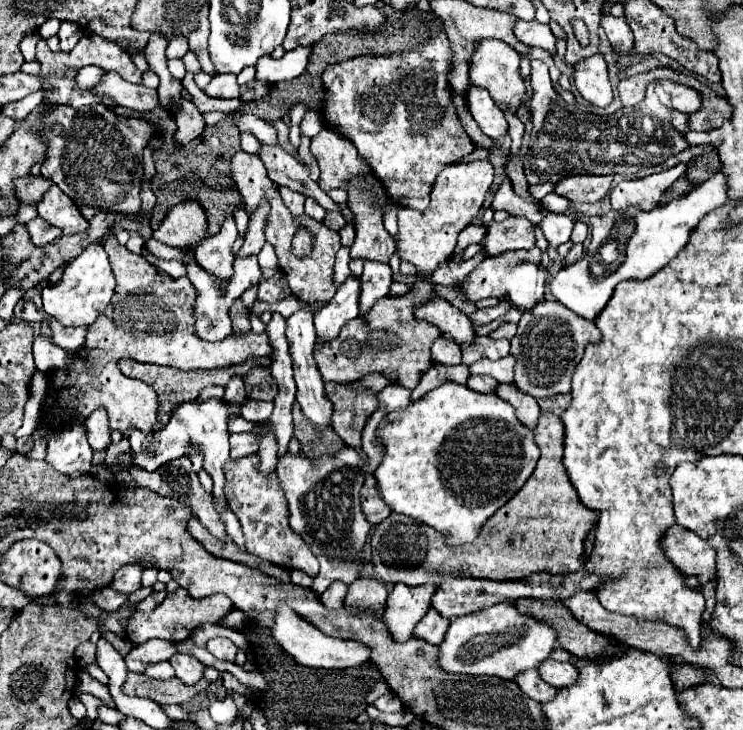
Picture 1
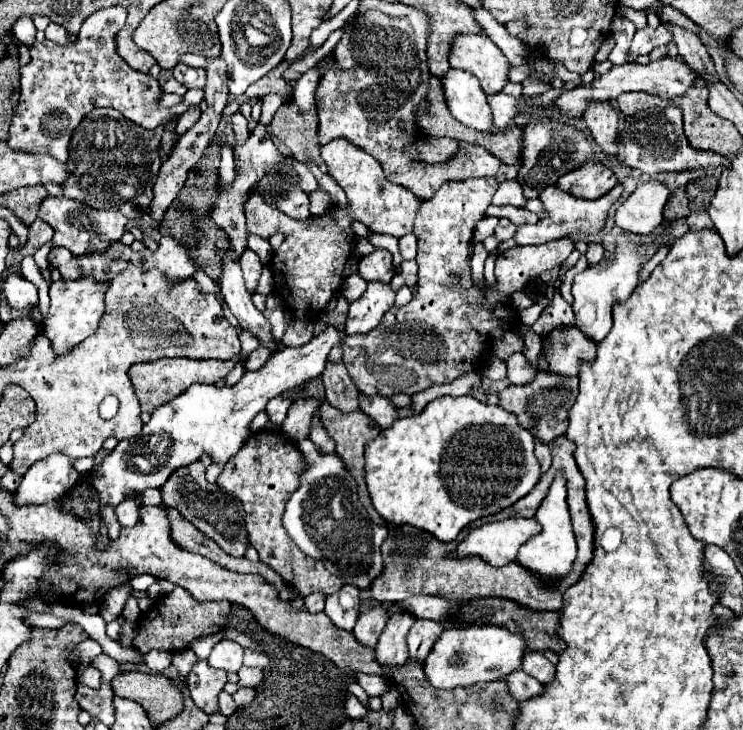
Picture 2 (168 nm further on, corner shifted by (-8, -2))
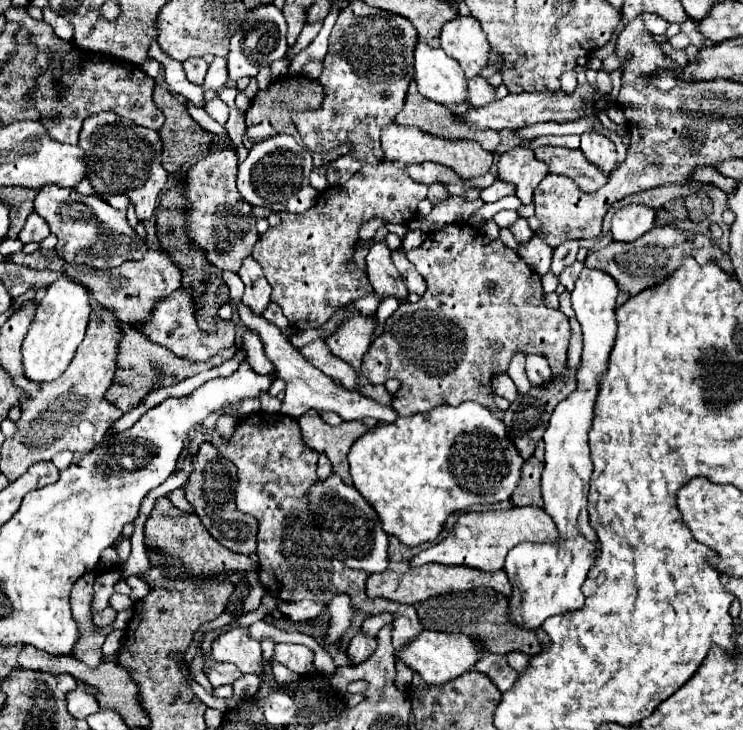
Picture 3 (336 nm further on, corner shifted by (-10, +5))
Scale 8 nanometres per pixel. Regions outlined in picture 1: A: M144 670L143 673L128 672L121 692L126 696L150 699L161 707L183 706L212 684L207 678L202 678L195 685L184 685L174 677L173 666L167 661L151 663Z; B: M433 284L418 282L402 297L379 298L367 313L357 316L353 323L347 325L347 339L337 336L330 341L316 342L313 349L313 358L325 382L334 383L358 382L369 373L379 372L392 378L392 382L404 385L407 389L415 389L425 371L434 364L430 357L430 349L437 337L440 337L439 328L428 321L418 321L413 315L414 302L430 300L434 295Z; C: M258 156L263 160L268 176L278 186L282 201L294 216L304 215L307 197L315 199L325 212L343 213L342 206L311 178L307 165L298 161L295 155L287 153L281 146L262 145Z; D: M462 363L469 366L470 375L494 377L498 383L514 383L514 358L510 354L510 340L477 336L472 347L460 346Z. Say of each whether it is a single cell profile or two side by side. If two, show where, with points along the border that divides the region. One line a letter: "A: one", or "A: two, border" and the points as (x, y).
A: two, border (143, 672), (146, 676), (157, 679), (173, 677)
B: one
C: two, border (278, 186), (287, 186), (306, 197)
D: two, border (509, 354), (496, 359), (483, 356), (469, 366)

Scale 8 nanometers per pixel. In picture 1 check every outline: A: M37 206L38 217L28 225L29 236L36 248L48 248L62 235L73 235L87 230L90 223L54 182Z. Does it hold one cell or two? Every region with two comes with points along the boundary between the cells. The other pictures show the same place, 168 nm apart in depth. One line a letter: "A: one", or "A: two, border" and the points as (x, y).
A: two, border (38, 216), (58, 227), (63, 233)

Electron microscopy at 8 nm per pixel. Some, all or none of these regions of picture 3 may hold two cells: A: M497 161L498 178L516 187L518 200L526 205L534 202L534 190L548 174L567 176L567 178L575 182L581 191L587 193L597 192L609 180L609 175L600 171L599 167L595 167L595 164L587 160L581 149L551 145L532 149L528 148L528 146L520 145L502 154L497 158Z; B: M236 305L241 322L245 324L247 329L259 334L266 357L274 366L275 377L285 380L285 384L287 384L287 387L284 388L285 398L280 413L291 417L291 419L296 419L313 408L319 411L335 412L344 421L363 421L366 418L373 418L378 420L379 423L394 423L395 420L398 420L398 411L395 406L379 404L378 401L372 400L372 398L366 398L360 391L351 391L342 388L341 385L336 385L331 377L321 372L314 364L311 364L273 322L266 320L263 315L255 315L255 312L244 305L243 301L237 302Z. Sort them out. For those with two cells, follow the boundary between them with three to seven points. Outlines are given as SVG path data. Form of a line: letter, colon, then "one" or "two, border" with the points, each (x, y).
A: two, border (534, 149), (534, 155), (547, 165), (550, 173)
B: one

